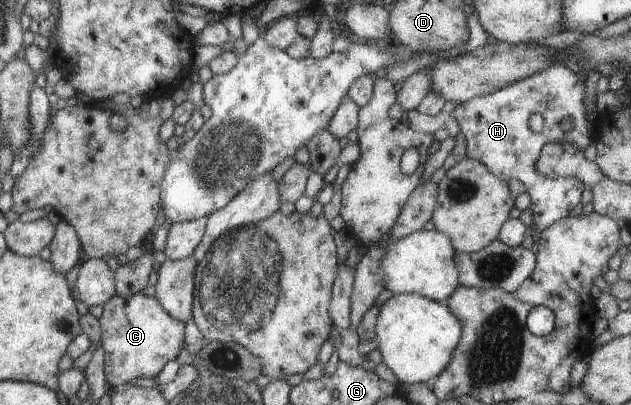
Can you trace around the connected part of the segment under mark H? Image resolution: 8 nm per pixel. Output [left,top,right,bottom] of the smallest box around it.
[450,64,591,233]

